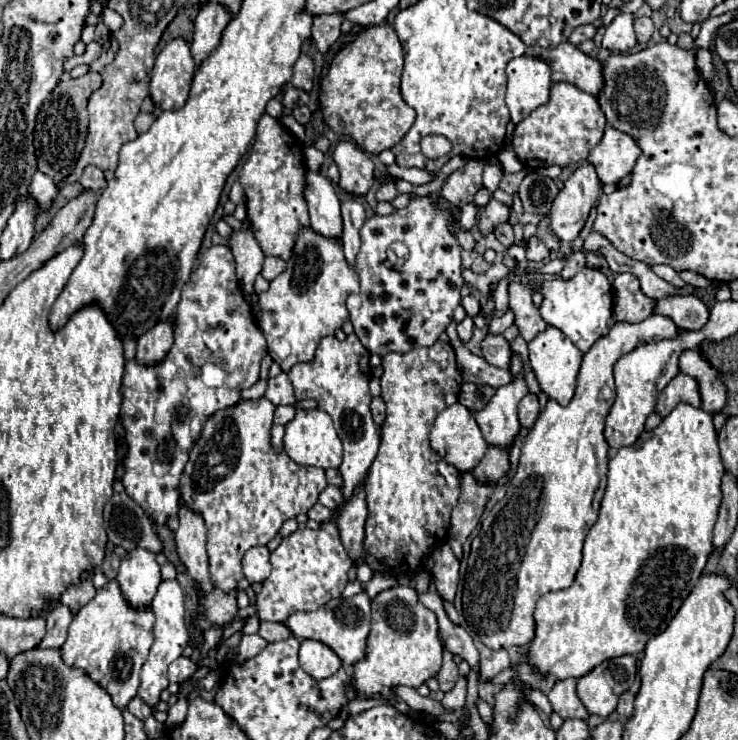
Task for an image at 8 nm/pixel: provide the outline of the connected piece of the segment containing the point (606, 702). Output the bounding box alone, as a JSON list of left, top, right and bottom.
[577,656,637,718]

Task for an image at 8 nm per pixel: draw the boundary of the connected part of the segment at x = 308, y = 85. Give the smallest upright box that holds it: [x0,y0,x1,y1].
[291,54,315,92]

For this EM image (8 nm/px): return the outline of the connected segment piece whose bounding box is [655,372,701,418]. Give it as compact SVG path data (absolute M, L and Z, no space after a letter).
M677 374L669 384L667 388L661 392L661 396L657 398L657 406L655 406L655 412L665 418L677 404L691 404L695 408L701 406L701 396L699 396L699 388L697 388L697 382L687 376L687 374Z

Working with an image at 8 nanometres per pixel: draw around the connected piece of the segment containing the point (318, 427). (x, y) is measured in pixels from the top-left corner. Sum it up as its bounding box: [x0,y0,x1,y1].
[283,410,341,468]

